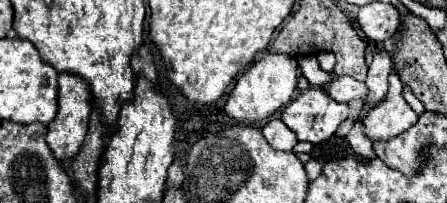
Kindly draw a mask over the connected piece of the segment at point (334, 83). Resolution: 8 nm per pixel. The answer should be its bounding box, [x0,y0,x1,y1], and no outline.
[322,75,368,103]

